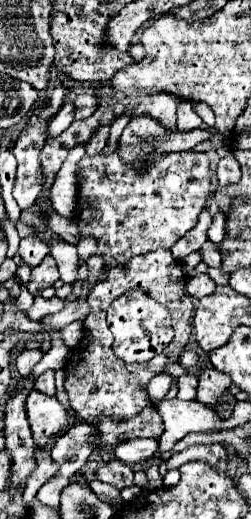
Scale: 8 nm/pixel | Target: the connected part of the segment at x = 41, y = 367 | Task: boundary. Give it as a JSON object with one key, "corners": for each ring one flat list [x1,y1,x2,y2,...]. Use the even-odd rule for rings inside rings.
{"corners":[[45,328,45,330,53,332,53,346,51,346,51,350,49,350,49,352,41,358,41,362,33,366,33,370,31,370,31,374,29,374,27,378,31,378,31,376,33,376,33,378,37,378,37,376,41,376,45,370,65,368,65,364,67,364,67,358,69,358,69,348,63,344,63,340,59,338,57,330,53,330,53,328]]}

